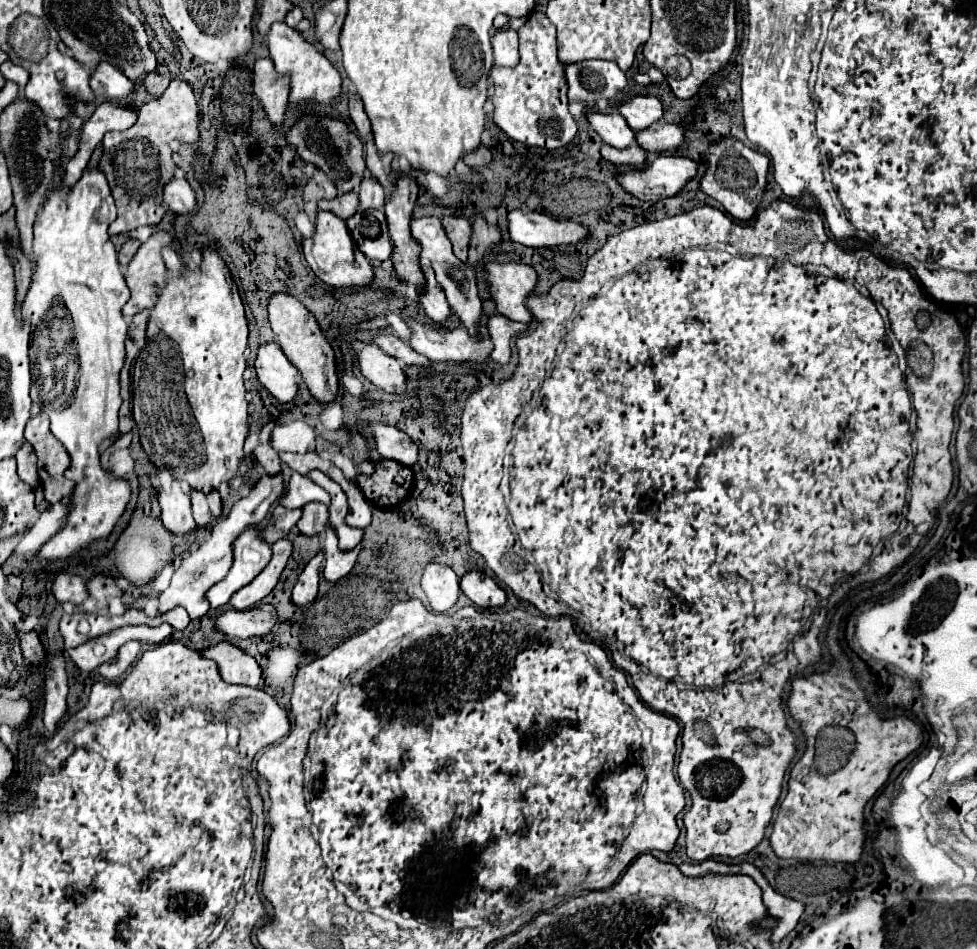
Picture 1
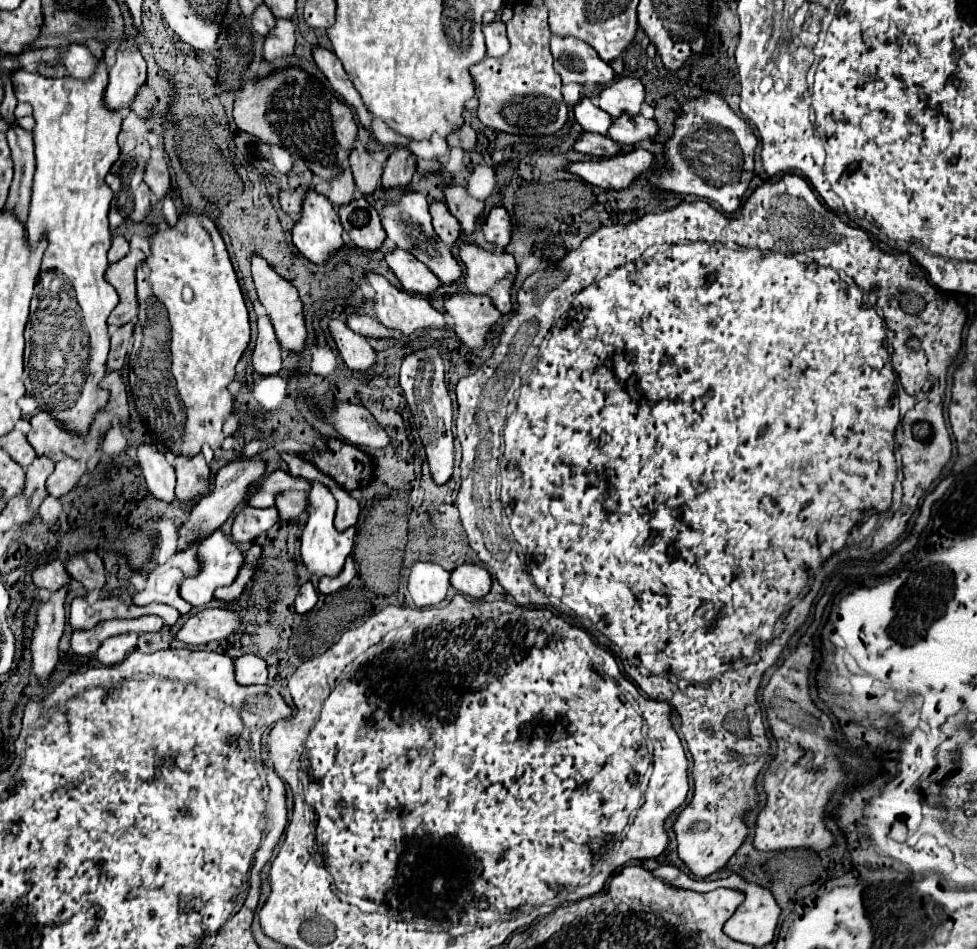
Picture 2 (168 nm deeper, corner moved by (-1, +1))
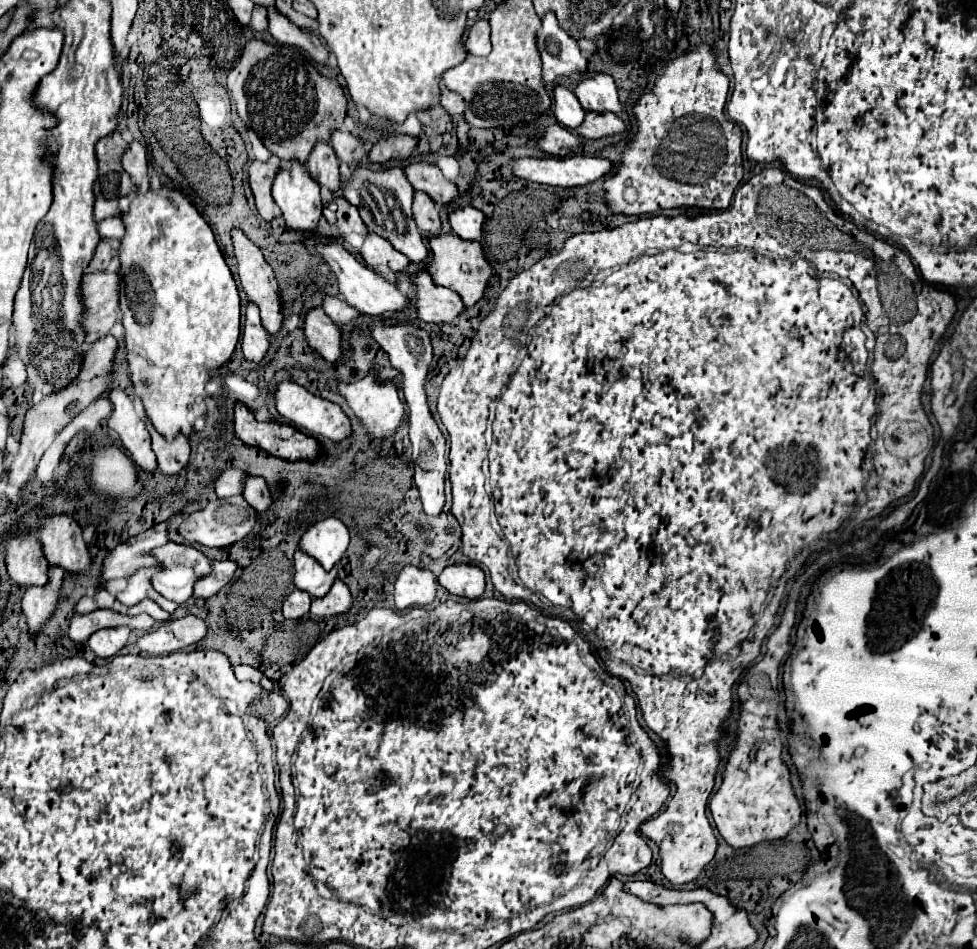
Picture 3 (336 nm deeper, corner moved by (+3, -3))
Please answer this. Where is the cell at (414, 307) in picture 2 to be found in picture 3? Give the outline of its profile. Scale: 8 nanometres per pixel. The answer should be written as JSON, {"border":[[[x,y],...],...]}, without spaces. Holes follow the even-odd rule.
{"border":[[[317,243],[315,251],[319,253],[319,257],[331,267],[335,279],[337,279],[337,287],[339,293],[345,297],[345,301],[349,305],[353,305],[359,313],[365,315],[383,315],[383,313],[393,313],[393,311],[401,311],[409,301],[405,295],[399,293],[399,289],[393,283],[387,283],[385,279],[377,277],[369,267],[365,267],[363,263],[359,263],[343,245],[339,243]]]}

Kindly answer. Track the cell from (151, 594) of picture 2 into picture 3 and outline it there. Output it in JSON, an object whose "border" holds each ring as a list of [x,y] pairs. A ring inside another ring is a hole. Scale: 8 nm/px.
{"border":[[[137,569],[135,573],[131,573],[131,575],[127,577],[125,589],[117,593],[117,599],[119,599],[123,605],[135,605],[135,603],[139,603],[139,601],[143,601],[143,599],[153,599],[161,609],[173,613],[173,611],[177,609],[177,603],[167,601],[165,597],[161,597],[161,595],[153,589],[153,585],[151,585],[151,581],[149,581],[149,577],[153,575],[153,571],[155,571],[155,569]]]}

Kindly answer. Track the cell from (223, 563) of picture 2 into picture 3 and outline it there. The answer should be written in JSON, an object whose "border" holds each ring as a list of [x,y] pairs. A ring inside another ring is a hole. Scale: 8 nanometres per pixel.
{"border":[[[167,543],[149,555],[159,561],[159,569],[151,577],[153,589],[179,605],[193,595],[193,583],[211,571],[211,561],[189,545]]]}

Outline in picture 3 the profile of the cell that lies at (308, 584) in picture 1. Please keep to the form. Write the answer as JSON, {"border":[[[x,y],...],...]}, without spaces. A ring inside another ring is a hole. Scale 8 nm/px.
{"border":[[[293,591],[293,593],[283,601],[283,617],[285,617],[285,619],[301,619],[303,615],[309,613],[309,605],[311,605],[309,593]]]}

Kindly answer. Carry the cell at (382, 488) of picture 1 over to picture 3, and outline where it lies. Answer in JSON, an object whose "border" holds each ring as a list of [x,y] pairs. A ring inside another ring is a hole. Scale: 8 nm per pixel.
{"border":[[[235,403],[235,437],[245,445],[253,445],[265,449],[275,457],[283,457],[289,461],[309,459],[315,461],[319,457],[321,445],[303,433],[299,433],[291,425],[283,425],[277,421],[257,421],[255,413],[247,409],[243,403]]]}

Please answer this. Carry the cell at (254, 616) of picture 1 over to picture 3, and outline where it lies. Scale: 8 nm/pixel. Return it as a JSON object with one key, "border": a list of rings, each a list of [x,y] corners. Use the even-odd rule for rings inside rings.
{"border":[[[187,615],[181,619],[165,621],[157,629],[141,635],[137,639],[137,647],[141,649],[141,653],[147,653],[147,655],[165,655],[201,641],[205,633],[207,633],[205,621],[193,615]]]}

